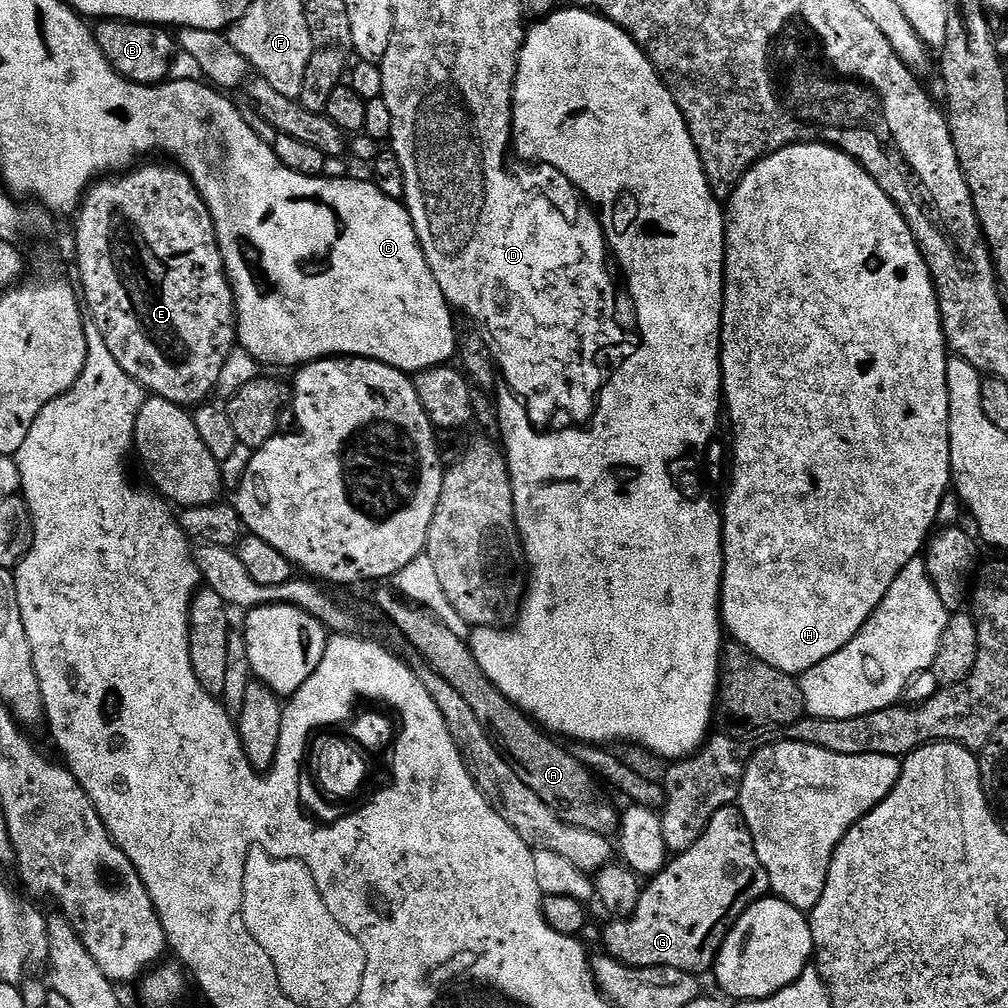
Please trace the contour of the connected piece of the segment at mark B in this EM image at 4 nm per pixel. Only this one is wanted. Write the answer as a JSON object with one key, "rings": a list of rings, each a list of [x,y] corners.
{"rings":[[[102,20],[95,25],[94,35],[106,62],[110,62],[114,71],[132,84],[155,86],[171,77],[172,60],[178,51],[171,31],[154,24],[135,24],[129,20]]]}

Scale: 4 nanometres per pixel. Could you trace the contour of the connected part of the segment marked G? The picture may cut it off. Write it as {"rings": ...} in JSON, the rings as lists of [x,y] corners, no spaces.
{"rings":[[[729,806],[718,810],[718,814],[714,814],[714,818],[710,818],[710,826],[706,826],[706,830],[702,834],[702,838],[698,838],[698,842],[694,842],[694,846],[690,846],[690,850],[673,855],[668,863],[664,865],[663,870],[658,875],[651,877],[643,885],[640,897],[638,898],[638,906],[632,911],[632,915],[627,918],[616,918],[611,922],[612,925],[604,932],[604,944],[607,955],[613,956],[616,960],[620,960],[623,964],[628,964],[631,968],[653,968],[654,966],[670,966],[677,968],[683,972],[691,972],[693,974],[706,973],[716,963],[716,956],[720,952],[720,948],[724,945],[724,940],[728,936],[728,932],[735,926],[736,920],[752,904],[758,903],[764,897],[769,895],[768,875],[762,866],[762,862],[758,862],[758,850],[754,850],[754,838],[750,834],[750,826],[746,826],[746,818],[740,813],[739,807]]]}

